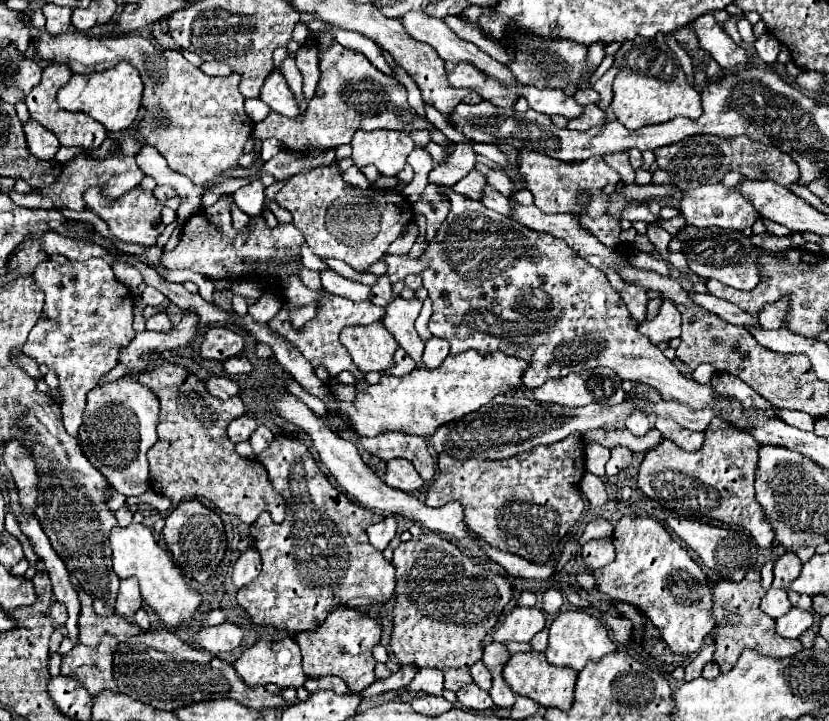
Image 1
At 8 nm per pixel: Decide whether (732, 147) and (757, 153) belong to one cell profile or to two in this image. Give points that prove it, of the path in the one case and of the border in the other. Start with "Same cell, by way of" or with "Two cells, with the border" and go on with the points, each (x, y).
Same cell, by way of (747, 143)

